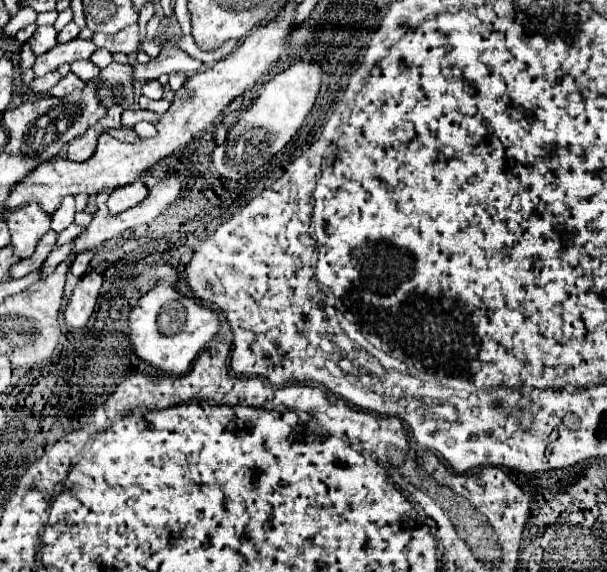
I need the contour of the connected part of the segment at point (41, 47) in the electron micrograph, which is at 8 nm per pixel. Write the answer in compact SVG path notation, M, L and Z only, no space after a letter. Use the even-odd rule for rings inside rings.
M39 26L37 32L29 40L29 46L31 46L35 56L49 52L55 44L57 44L57 32L53 26Z

